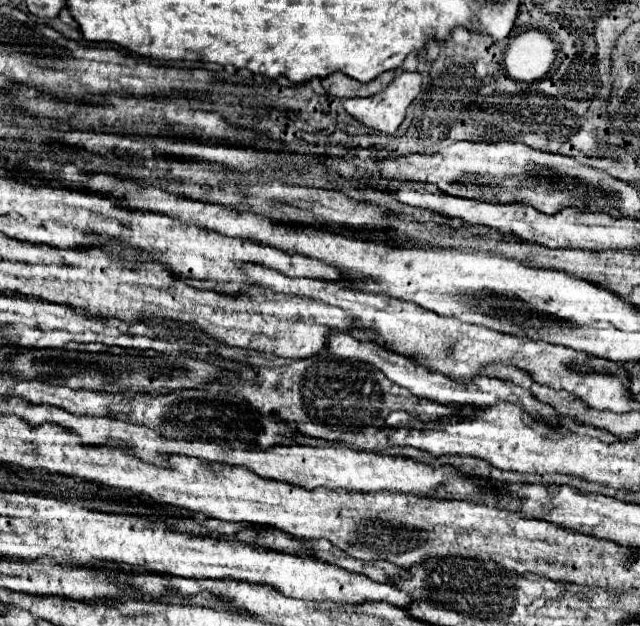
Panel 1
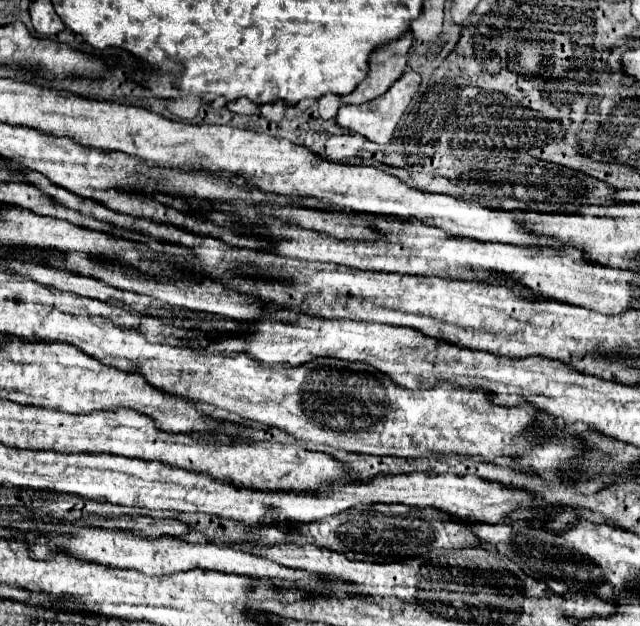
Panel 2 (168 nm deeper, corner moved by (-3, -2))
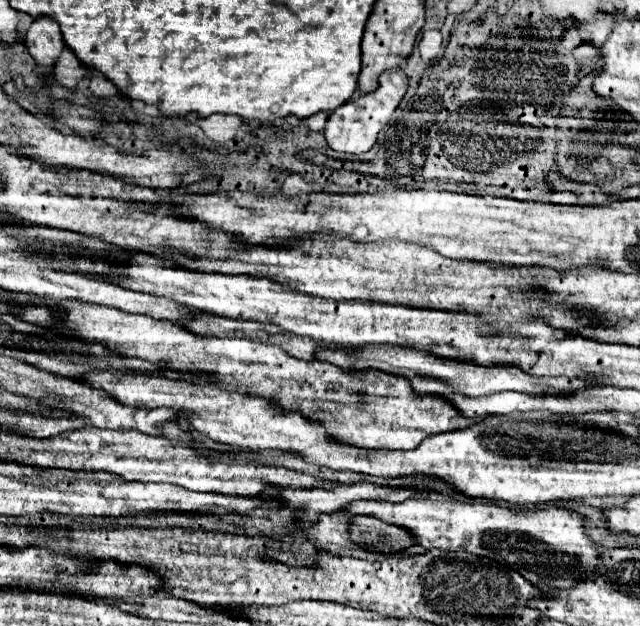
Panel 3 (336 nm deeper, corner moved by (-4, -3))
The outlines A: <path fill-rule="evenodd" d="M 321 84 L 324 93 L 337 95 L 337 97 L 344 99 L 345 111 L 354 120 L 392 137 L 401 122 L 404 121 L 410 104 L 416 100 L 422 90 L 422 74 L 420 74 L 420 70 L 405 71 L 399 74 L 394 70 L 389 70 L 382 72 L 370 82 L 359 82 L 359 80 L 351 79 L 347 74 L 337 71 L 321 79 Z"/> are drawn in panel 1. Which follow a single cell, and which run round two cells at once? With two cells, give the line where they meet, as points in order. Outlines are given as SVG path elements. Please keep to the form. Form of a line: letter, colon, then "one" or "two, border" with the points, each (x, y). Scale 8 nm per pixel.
A: two, border (397, 74), (383, 89), (372, 95), (354, 96), (344, 99)

